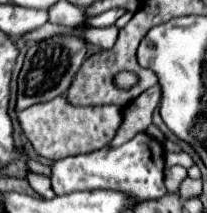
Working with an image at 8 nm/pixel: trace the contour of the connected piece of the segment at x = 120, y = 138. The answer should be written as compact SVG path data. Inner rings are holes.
M151 87L149 91L141 93L135 101L131 101L125 109L123 109L123 123L117 131L117 135L113 137L113 141L109 143L109 147L119 147L123 143L127 143L129 139L133 139L137 133L145 131L151 125L151 115L155 111L155 107L159 105L161 99L161 87Z

